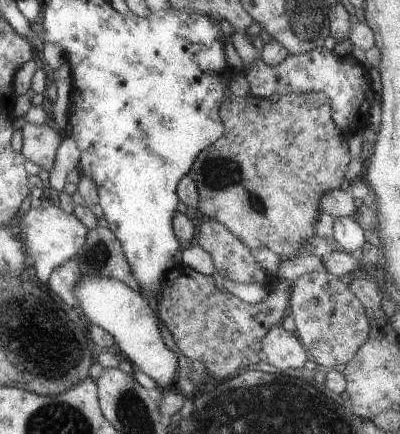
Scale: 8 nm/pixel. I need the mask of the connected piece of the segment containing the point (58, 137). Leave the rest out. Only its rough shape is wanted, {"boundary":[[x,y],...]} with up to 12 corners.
{"boundary":[[23,127],[21,153],[49,173],[65,133]]}

